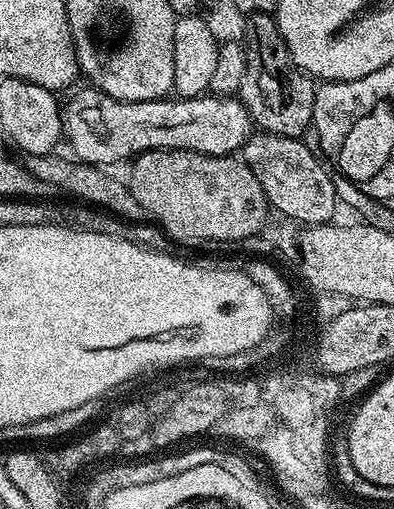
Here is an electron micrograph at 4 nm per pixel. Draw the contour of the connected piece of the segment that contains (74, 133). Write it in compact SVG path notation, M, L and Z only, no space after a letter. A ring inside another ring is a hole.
M76 89L76 94L62 107L63 138L71 145L70 153L78 161L87 162L91 166L111 168L114 162L126 163L150 150L192 150L198 154L231 156L242 151L253 133L251 114L235 96L168 96L159 98L156 102L122 102L100 90L86 89Z

